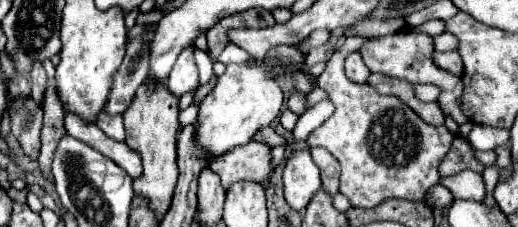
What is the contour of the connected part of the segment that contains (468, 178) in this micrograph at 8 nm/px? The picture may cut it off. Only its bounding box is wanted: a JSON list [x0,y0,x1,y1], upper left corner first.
[442,172,486,202]

